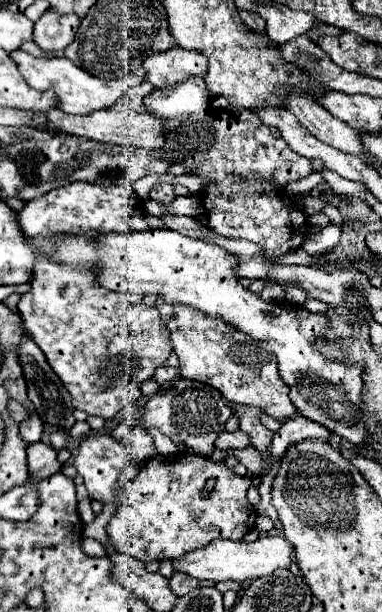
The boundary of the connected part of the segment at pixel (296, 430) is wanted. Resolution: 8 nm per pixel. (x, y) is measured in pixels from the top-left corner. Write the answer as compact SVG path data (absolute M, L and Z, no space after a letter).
M297 415L295 419L285 421L281 425L281 429L275 433L275 439L273 439L273 445L271 445L271 459L267 461L267 467L271 467L275 463L275 459L279 455L283 455L287 445L291 445L291 443L299 443L299 441L305 441L305 439L325 439L325 441L329 441L333 435L335 433L325 431L325 427L321 427L319 423L313 423L307 417Z

